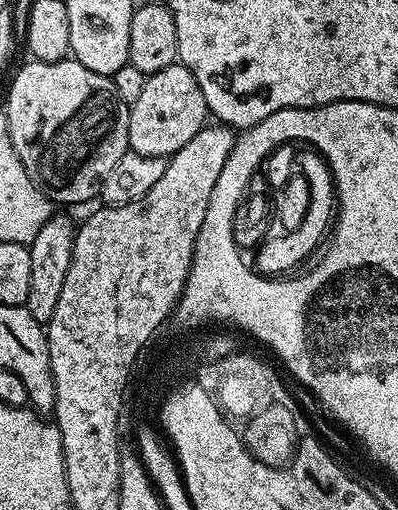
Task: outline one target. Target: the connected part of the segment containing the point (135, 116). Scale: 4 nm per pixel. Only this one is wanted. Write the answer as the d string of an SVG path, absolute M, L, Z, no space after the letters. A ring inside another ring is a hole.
M182 63L164 67L162 71L150 74L145 87L141 87L141 95L137 103L129 107L129 139L130 152L141 157L162 157L170 159L197 131L208 124L209 114L205 95L201 95L201 87L197 87L197 79L193 79L193 71L186 69Z

